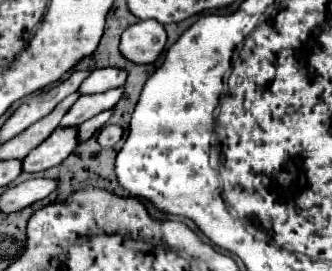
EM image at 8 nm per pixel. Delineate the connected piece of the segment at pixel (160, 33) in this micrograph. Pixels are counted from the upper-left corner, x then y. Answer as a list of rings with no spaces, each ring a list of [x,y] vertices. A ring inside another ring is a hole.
[[[138,21],[130,25],[120,37],[120,53],[124,59],[150,65],[154,63],[166,45],[166,31],[158,21]]]

